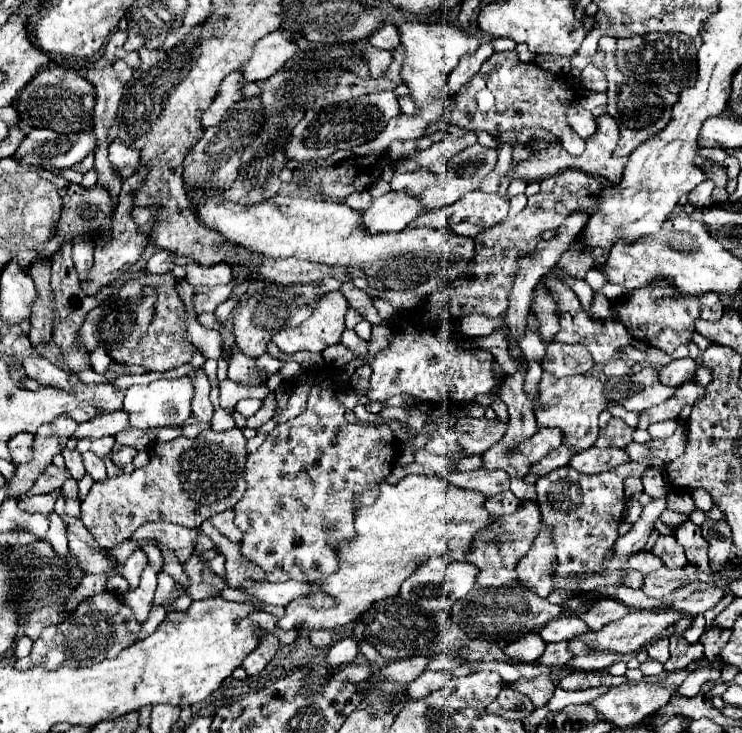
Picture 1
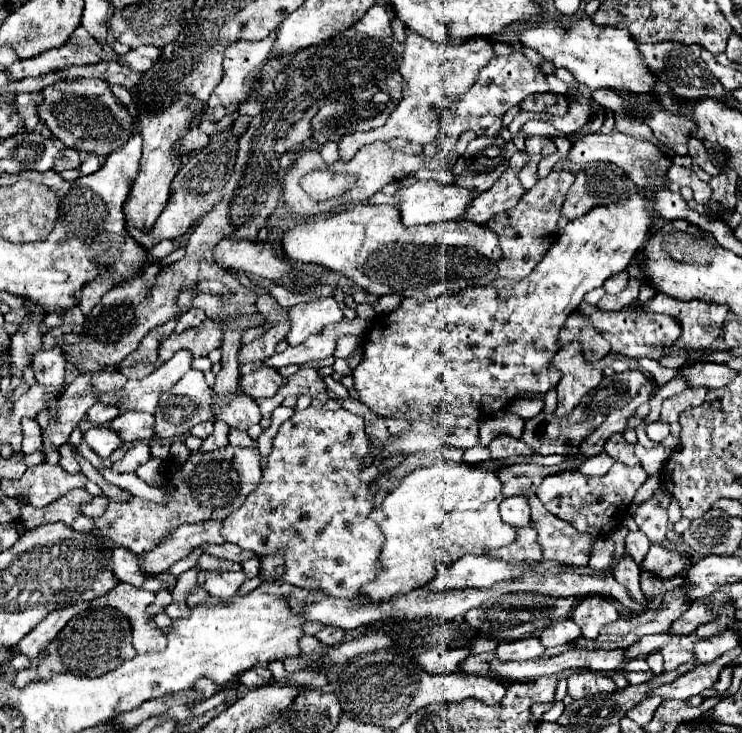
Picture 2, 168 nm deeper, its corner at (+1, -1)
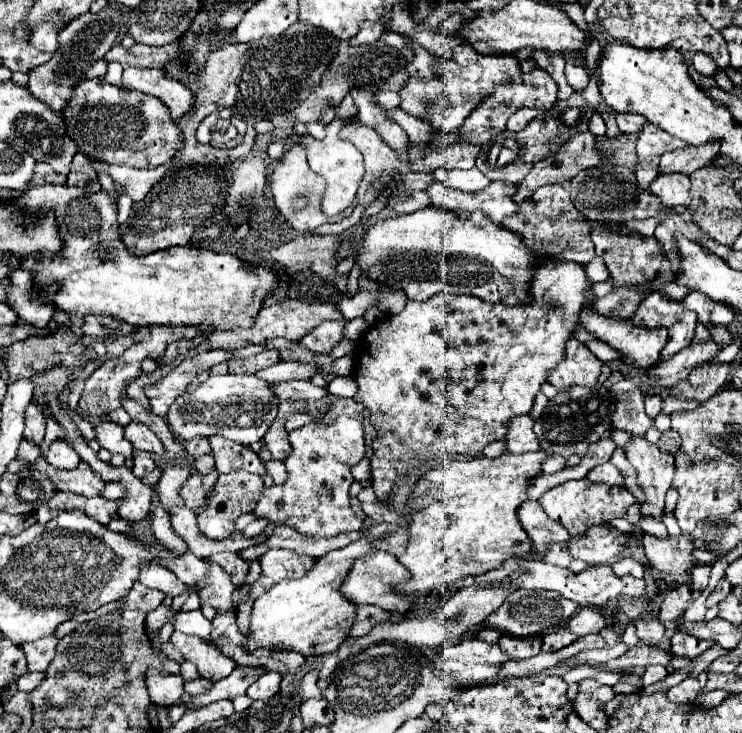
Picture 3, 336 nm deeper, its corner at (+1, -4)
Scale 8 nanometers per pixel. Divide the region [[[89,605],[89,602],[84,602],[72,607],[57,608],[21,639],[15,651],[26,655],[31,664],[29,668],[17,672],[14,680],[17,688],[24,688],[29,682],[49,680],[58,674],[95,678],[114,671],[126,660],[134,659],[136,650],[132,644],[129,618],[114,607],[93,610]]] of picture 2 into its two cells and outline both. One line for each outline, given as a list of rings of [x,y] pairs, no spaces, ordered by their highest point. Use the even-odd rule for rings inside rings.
[[[78,603],[72,607],[57,608],[50,612],[41,623],[37,624],[28,635],[25,635],[21,642],[17,644],[15,651],[26,655],[30,660],[36,659],[41,652],[47,650],[47,646],[55,639],[55,636],[65,627],[73,616],[78,615],[80,611],[85,611],[89,608],[90,603]]]
[[[114,607],[85,609],[61,629],[47,650],[31,660],[29,668],[17,672],[14,680],[17,688],[24,688],[29,682],[49,680],[58,674],[75,674],[95,678],[105,672],[114,671],[126,660],[134,659],[136,650],[132,644],[132,627],[129,618]]]

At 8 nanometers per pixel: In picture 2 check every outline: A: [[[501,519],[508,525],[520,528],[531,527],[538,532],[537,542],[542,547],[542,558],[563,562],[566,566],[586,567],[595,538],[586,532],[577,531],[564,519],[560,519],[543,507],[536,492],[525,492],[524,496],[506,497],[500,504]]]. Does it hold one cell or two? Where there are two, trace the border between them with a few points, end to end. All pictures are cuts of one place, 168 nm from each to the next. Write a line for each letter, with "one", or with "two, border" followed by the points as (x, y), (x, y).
A: two, border (523, 496), (528, 502), (530, 518), (533, 521), (534, 527)

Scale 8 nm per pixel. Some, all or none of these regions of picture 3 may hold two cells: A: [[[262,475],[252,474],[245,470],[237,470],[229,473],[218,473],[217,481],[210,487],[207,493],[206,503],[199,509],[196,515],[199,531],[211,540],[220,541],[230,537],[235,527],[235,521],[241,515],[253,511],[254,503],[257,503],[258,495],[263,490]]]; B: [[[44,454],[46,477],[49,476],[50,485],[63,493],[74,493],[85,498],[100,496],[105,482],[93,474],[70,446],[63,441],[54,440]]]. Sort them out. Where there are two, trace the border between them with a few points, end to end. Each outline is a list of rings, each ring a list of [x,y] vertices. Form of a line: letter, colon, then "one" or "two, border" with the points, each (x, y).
A: one
B: two, border (82, 461), (72, 469), (61, 469), (46, 462)

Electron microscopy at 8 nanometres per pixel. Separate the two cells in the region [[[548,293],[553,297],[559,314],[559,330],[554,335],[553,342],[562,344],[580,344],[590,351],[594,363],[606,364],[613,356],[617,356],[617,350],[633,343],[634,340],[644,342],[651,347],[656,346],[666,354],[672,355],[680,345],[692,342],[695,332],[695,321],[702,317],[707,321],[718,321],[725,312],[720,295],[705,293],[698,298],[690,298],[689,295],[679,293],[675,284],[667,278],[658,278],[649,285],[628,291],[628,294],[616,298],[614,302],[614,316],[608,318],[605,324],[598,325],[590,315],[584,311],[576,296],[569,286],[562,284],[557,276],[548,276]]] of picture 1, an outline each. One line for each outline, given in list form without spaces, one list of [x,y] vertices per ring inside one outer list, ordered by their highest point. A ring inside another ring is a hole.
[[[548,276],[550,279],[550,286],[547,282],[548,293],[553,297],[553,302],[557,305],[559,314],[559,330],[554,335],[553,342],[562,344],[580,344],[586,346],[590,351],[594,363],[606,364],[613,356],[617,356],[617,350],[633,343],[632,336],[626,331],[626,327],[622,322],[616,321],[613,317],[608,318],[605,324],[598,325],[595,323],[590,315],[584,311],[582,305],[576,296],[576,293],[569,286],[562,284],[557,276]]]
[[[658,278],[649,285],[628,291],[625,296],[613,300],[613,318],[622,322],[633,341],[644,342],[651,347],[656,346],[666,354],[672,355],[681,344],[692,342],[695,321],[698,317],[707,321],[718,321],[722,317],[722,312],[725,312],[720,302],[720,295],[705,293],[697,297],[690,298],[689,295],[679,293],[679,290],[675,289],[675,284],[670,283],[670,280]]]

